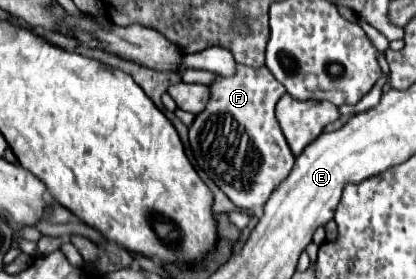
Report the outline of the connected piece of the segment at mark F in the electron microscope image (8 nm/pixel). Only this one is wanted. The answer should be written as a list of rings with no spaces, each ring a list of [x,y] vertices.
[[[237,66],[237,74],[233,78],[219,76],[217,82],[211,86],[211,100],[209,106],[195,116],[195,122],[189,126],[189,144],[197,164],[205,170],[205,174],[231,198],[237,208],[255,210],[263,208],[269,200],[271,192],[289,176],[295,156],[285,150],[285,138],[281,128],[277,126],[275,118],[275,104],[285,94],[285,88],[269,74],[263,66],[259,70]]]

